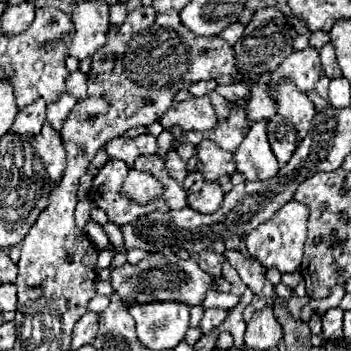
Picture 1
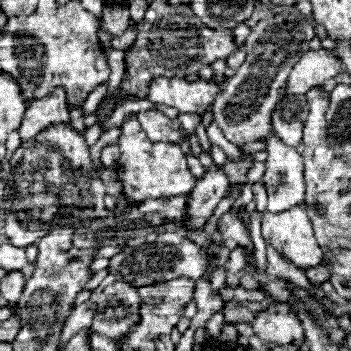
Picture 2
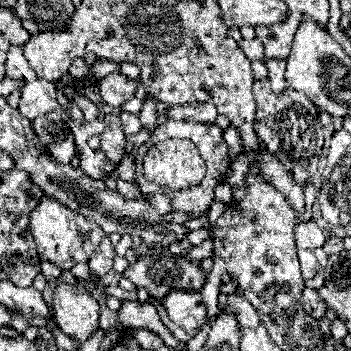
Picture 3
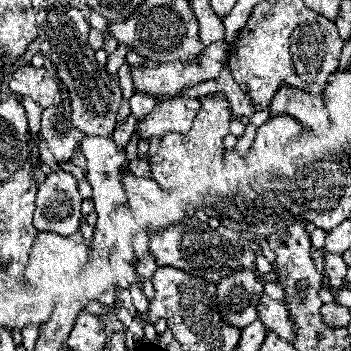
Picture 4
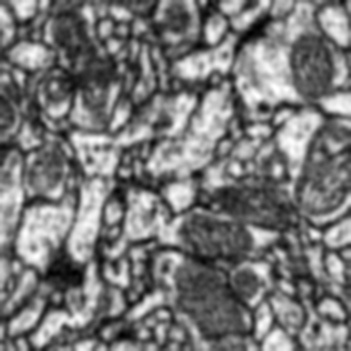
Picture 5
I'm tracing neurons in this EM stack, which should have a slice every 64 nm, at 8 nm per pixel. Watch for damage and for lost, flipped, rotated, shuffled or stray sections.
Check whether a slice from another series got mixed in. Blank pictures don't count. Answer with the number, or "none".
none

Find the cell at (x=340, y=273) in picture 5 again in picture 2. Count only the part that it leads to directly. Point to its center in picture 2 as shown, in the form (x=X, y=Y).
(x=10, y=286)

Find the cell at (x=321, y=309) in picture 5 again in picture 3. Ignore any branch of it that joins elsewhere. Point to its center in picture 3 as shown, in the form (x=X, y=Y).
(x=313, y=306)

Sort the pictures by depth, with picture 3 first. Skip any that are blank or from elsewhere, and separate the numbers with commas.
3, 1, 2, 4, 5

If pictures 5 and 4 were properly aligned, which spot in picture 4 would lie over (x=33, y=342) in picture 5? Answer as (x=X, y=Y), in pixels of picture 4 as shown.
(x=65, y=348)

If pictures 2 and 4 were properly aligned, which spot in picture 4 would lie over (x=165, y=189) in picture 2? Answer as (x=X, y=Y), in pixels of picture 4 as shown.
(x=178, y=180)

